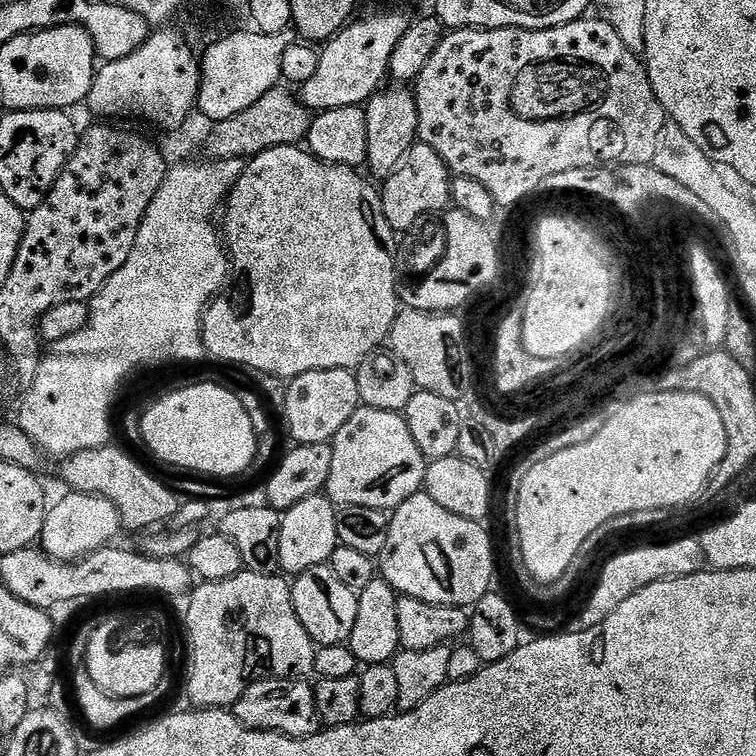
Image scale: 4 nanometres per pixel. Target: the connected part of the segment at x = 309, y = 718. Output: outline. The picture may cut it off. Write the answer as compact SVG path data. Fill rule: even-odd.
M307 679L256 680L234 705L234 715L251 732L280 732L300 740L321 731L322 721L314 702L315 687Z

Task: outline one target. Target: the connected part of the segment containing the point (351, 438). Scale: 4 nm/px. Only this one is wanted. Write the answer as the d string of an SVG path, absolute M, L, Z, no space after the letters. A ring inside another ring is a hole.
M361 406L330 443L332 457L326 495L337 506L395 510L424 487L426 461L399 412Z

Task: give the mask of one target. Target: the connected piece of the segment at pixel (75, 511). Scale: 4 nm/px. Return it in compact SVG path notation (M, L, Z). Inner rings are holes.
M69 491L67 495L49 507L38 544L54 560L75 562L99 548L109 547L115 541L112 539L122 532L122 525L114 502L85 492Z

